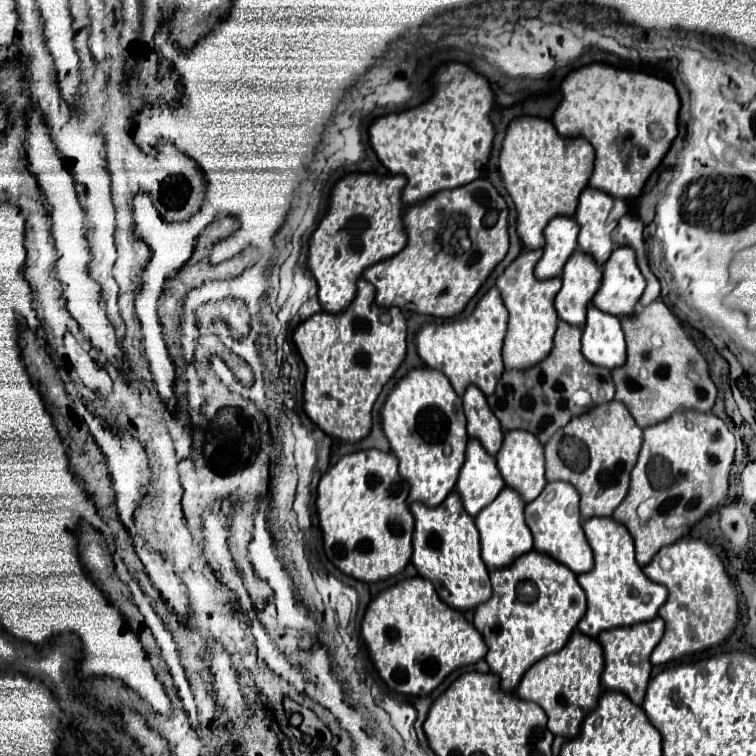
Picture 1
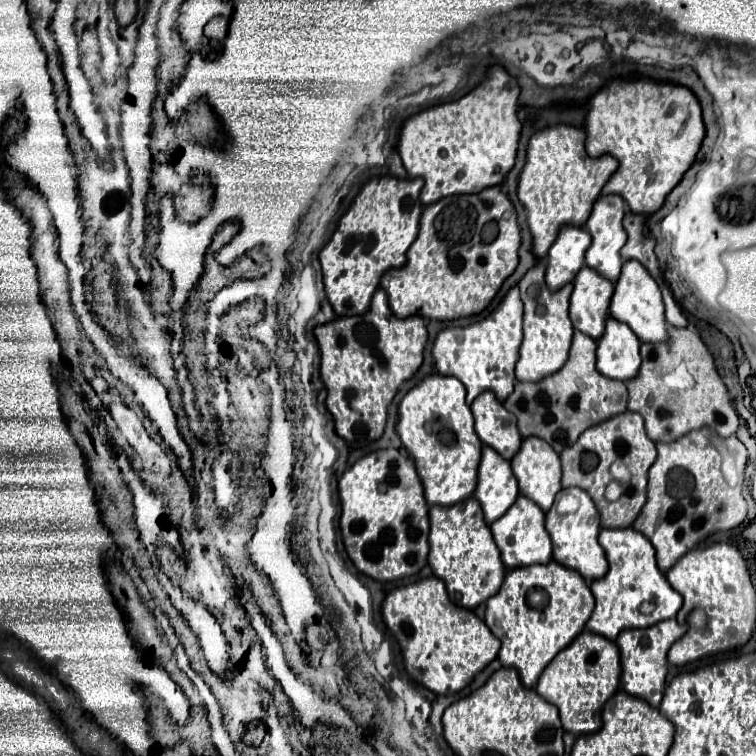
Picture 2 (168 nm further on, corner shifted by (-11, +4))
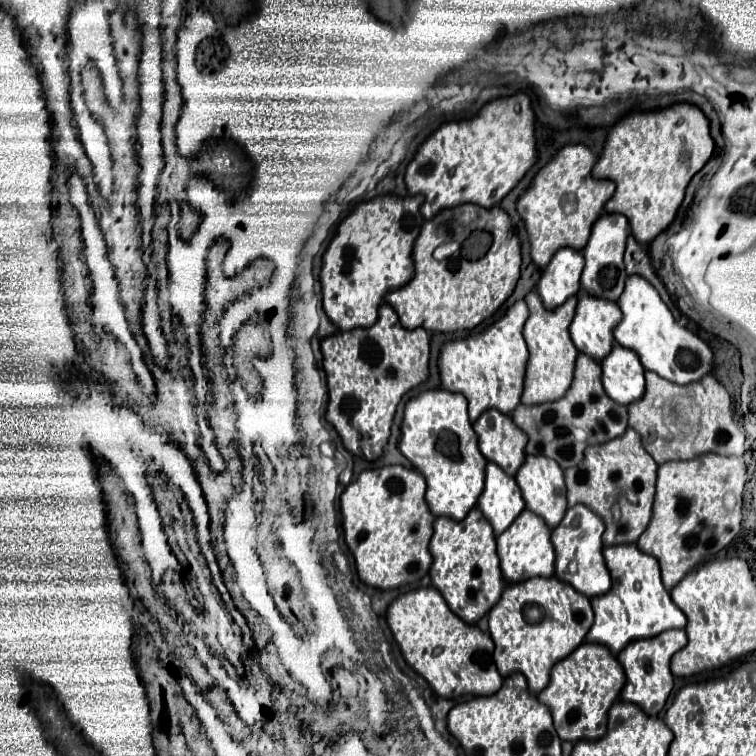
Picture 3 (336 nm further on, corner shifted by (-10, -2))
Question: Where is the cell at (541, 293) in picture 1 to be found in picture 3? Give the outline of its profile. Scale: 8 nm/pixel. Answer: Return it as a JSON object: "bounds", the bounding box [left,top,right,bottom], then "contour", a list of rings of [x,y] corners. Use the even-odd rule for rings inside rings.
{"bounds":[522,291,578,405],"contour":[[[530,291],[526,295],[526,303],[530,307],[530,317],[524,325],[524,339],[528,343],[530,359],[528,359],[528,367],[526,367],[524,393],[522,393],[524,405],[552,403],[552,399],[562,399],[562,395],[566,395],[566,391],[570,389],[578,349],[574,347],[568,329],[574,319],[576,301],[578,301],[578,297],[570,297],[562,307],[548,311],[548,309],[544,309],[536,291]]]}

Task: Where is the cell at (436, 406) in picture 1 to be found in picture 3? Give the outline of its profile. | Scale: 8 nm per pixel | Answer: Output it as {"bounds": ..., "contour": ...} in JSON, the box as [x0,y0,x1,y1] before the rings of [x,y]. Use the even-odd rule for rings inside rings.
{"bounds":[400,389,486,519],"contour":[[[446,389],[426,391],[408,401],[402,421],[400,451],[428,483],[426,503],[434,517],[464,519],[476,507],[484,487],[486,457],[478,451],[478,437],[468,419],[468,403],[460,393]]]}

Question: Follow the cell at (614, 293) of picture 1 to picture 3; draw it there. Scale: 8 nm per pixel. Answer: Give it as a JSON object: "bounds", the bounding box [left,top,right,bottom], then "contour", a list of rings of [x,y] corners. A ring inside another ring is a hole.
{"bounds":[614,275,714,385],"contour":[[[638,275],[628,277],[626,289],[618,299],[618,305],[622,311],[622,321],[616,327],[614,337],[618,345],[632,349],[640,357],[644,369],[654,371],[662,375],[662,379],[668,379],[678,385],[694,383],[712,373],[714,369],[712,349],[690,329],[676,325],[670,309],[664,305],[658,291],[654,291],[654,287],[646,283],[646,279]]]}

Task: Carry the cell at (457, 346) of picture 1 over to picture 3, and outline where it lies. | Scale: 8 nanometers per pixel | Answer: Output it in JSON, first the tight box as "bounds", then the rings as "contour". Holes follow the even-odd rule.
{"bounds":[438,301,528,423],"contour":[[[516,301],[508,313],[492,327],[466,339],[444,343],[438,359],[442,389],[462,393],[468,399],[470,421],[474,423],[486,409],[498,409],[506,415],[520,403],[524,389],[524,371],[528,363],[528,347],[522,337],[522,327],[528,319],[528,305]]]}

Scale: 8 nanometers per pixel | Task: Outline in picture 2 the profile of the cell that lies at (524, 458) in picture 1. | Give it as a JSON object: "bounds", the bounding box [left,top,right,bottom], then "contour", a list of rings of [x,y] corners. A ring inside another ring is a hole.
{"bounds":[511,437,561,511],"contour":[[[527,437],[519,453],[511,459],[511,467],[519,481],[521,495],[547,511],[561,489],[561,465],[555,449],[539,441],[539,437]]]}

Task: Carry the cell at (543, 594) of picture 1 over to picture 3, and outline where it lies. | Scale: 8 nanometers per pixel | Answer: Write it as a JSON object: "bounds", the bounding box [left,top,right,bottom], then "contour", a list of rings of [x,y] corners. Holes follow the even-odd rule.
{"bounds":[488,577,592,695],"contour":[[[536,577],[524,583],[508,583],[500,601],[488,613],[490,637],[496,643],[494,661],[502,677],[522,673],[528,681],[528,691],[538,695],[550,681],[550,671],[556,661],[568,657],[586,637],[592,627],[590,601],[568,583],[556,577]]]}

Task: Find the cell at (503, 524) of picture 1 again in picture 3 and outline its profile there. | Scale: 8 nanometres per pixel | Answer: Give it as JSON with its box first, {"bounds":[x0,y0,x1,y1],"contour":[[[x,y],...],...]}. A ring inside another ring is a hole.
{"bounds":[496,509,554,583],"contour":[[[524,509],[518,519],[506,529],[502,535],[496,537],[498,541],[498,557],[500,569],[504,579],[518,583],[532,577],[552,577],[554,575],[554,547],[550,541],[550,527],[532,511]]]}

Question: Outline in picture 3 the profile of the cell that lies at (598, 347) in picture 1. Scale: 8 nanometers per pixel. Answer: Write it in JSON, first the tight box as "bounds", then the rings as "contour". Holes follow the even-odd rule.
{"bounds":[602,345,644,407],"contour":[[[614,345],[614,351],[602,361],[602,385],[604,385],[606,395],[610,399],[614,399],[616,403],[622,403],[624,407],[642,399],[642,395],[644,395],[644,367],[642,367],[642,363],[638,363],[638,355],[634,355],[634,351],[630,351],[630,349]]]}

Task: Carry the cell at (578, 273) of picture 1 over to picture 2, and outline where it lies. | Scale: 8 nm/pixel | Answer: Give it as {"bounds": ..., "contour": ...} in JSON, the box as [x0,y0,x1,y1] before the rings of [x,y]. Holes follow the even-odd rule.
{"bounds":[569,267,613,339],"contour":[[[583,267],[573,285],[575,289],[569,305],[573,327],[593,339],[599,339],[605,329],[605,315],[613,293],[613,283],[591,267]]]}

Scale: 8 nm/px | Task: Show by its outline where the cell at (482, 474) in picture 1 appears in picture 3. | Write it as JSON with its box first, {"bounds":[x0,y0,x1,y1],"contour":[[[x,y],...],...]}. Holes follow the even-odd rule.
{"bounds":[478,463,524,535],"contour":[[[496,463],[486,467],[486,487],[478,499],[478,509],[490,521],[494,535],[506,531],[524,511],[524,499],[514,477],[506,475]]]}

